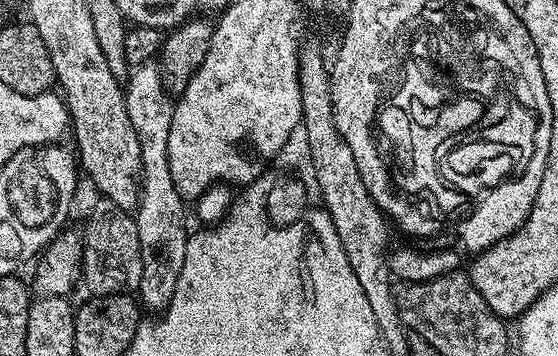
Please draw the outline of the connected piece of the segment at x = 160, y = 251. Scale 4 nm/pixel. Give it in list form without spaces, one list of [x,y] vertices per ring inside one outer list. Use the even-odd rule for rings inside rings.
[[[158,64],[136,65],[130,70],[123,91],[125,111],[129,111],[129,123],[137,131],[137,143],[141,143],[141,167],[139,168],[139,204],[134,210],[137,239],[141,243],[141,283],[137,290],[142,308],[162,311],[173,299],[177,287],[177,275],[181,263],[185,263],[185,247],[189,228],[183,222],[183,198],[169,175],[169,127],[171,126],[172,96],[163,85]]]

